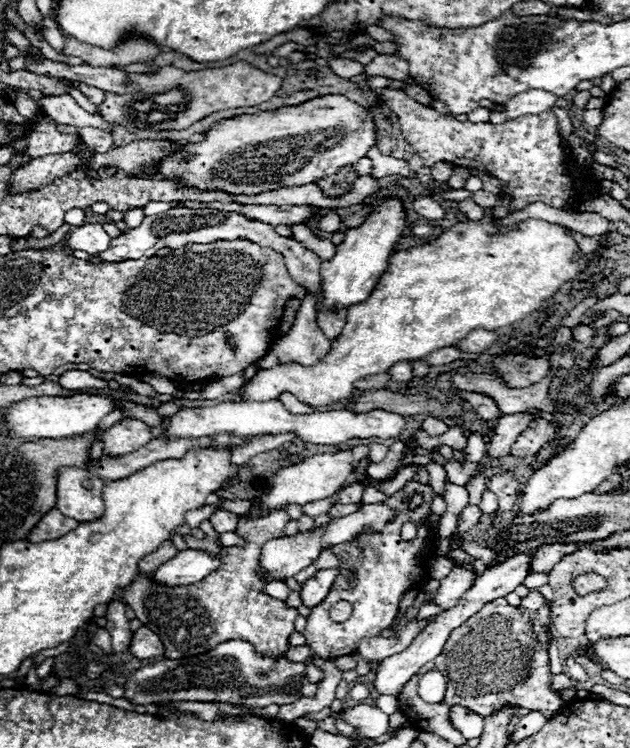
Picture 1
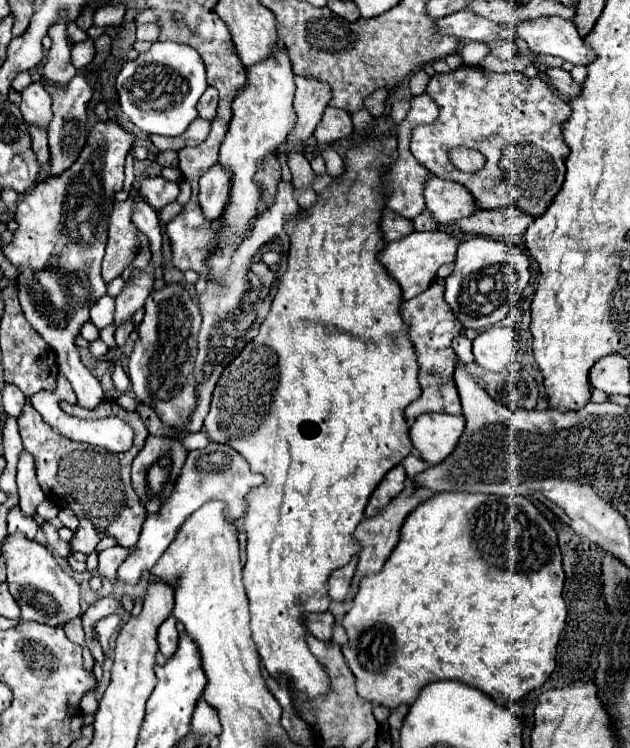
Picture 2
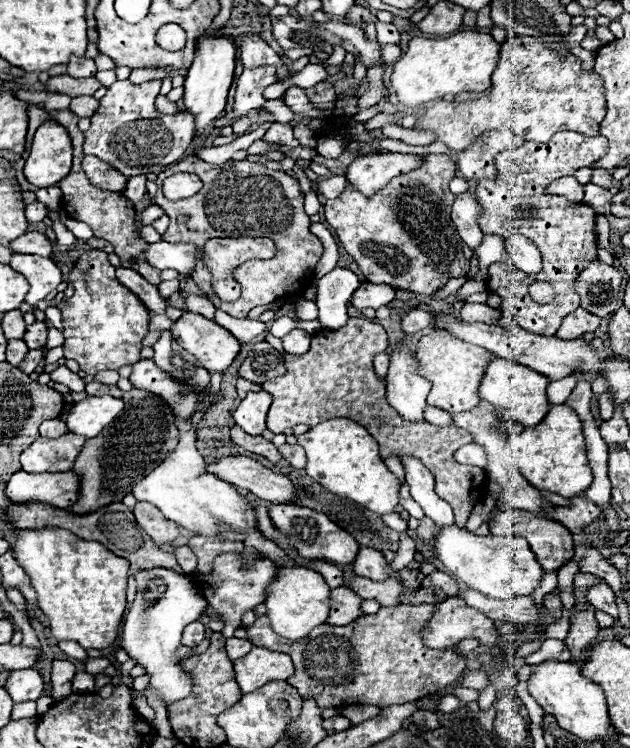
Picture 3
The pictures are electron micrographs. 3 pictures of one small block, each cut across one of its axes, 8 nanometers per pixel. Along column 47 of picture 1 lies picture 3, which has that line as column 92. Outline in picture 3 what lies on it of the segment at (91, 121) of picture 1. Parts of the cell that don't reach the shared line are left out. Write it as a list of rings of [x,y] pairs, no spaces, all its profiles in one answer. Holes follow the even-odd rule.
[[[78,96],[78,98],[72,98],[72,104],[70,104],[70,110],[76,116],[84,116],[84,118],[94,116],[96,108],[98,108],[98,100],[94,96]]]

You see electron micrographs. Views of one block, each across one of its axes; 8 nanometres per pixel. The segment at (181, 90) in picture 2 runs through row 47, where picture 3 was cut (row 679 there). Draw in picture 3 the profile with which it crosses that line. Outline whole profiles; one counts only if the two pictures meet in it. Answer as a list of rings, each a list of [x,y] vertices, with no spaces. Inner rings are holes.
[[[170,568],[140,570],[136,574],[136,600],[122,628],[122,648],[130,654],[130,658],[136,658],[136,662],[146,668],[146,674],[150,674],[150,686],[158,690],[164,702],[182,700],[192,690],[192,680],[186,672],[182,672],[174,652],[180,646],[184,626],[198,620],[208,606],[194,580],[196,578],[192,574],[184,576]]]

